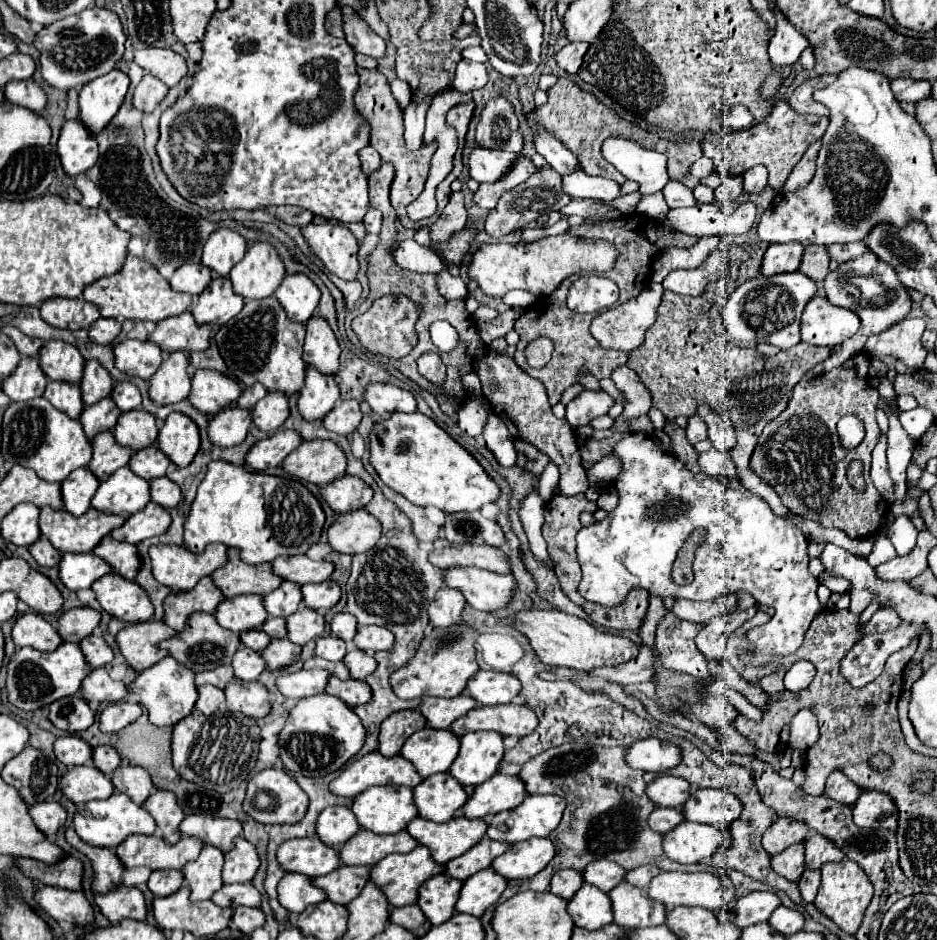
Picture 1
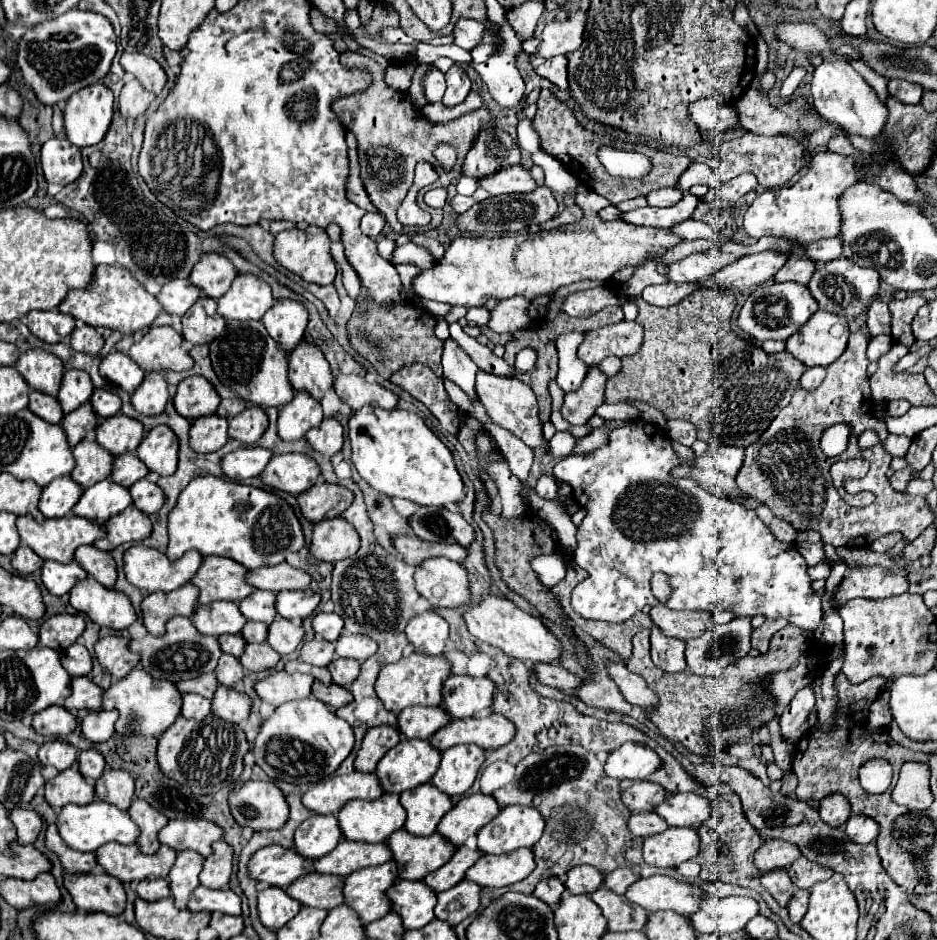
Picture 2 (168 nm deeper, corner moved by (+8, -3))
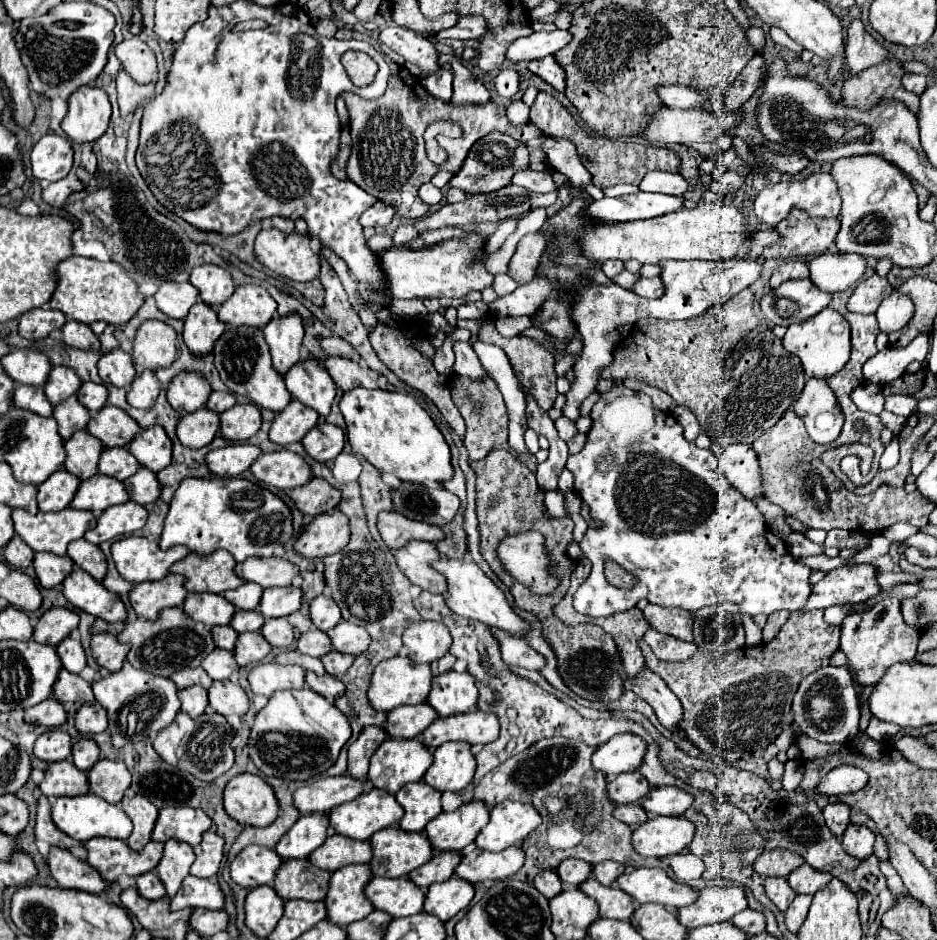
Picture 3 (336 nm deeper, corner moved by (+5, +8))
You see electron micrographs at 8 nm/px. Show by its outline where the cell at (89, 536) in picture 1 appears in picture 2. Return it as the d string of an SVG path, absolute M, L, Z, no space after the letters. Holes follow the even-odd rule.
M74 513L66 515L66 517L60 517L60 519L46 519L44 523L38 523L30 515L22 515L22 517L18 517L16 527L18 527L20 539L22 539L24 545L28 545L32 551L36 551L44 561L50 559L50 561L58 561L58 563L70 563L74 559L74 551L80 545L94 543L94 541L98 541L98 539L102 539L106 535L102 525L98 525L98 523L90 521L90 519L78 517Z

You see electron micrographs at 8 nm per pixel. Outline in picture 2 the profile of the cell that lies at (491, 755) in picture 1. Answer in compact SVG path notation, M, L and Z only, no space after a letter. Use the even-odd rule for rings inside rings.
M478 745L450 747L442 753L442 763L432 777L432 783L450 797L462 795L472 787L484 761L486 753L478 749Z

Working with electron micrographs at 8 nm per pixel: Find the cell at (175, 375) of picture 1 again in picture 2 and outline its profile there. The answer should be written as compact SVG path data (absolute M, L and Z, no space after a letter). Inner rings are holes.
M162 371L146 373L146 379L142 385L132 393L132 405L138 413L144 415L158 415L166 407L170 399L168 393L168 381Z

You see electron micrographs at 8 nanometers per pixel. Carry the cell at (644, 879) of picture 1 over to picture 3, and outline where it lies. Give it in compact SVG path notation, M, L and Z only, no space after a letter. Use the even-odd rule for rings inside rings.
M601 862L597 866L593 866L591 874L603 884L603 886L611 886L617 876L621 876L625 872L625 866L619 864L619 862Z

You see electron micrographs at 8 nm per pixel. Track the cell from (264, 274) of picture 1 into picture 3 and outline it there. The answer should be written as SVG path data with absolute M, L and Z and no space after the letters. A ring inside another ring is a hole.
M239 286L233 296L219 308L217 318L231 326L263 328L275 314L277 306L271 294L261 286Z

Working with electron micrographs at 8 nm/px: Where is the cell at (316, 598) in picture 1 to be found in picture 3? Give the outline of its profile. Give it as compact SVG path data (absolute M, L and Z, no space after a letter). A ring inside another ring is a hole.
M295 586L289 588L267 588L261 596L259 612L265 618L279 618L297 612L301 606L301 590Z

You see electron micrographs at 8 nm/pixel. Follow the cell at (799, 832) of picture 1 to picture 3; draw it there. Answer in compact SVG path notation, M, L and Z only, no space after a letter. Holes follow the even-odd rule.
M773 850L773 852L763 852L755 864L753 870L761 876L773 876L773 878L785 878L789 876L793 870L797 870L797 866L803 864L803 858L789 852L789 850Z

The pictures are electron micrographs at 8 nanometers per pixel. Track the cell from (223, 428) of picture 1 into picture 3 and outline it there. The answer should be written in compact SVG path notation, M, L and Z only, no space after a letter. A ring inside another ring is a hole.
M199 408L197 412L183 414L177 422L177 438L187 448L203 448L219 432L219 414Z

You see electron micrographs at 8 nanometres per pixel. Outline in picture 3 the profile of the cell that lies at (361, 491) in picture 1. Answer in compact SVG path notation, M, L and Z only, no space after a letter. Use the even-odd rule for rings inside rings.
M311 478L305 486L289 492L289 498L303 516L319 516L323 512L331 512L337 506L341 490L329 486L329 482L323 478Z

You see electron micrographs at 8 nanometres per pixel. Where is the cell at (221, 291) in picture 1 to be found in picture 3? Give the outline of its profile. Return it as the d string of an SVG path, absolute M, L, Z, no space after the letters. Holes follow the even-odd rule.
M197 302L185 318L183 340L193 356L205 356L213 352L213 346L223 332L225 324L217 320L213 308L205 306L203 302Z

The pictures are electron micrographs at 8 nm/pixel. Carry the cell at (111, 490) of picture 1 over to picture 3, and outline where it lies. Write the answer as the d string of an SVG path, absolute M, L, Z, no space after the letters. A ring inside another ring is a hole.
M95 474L79 484L79 490L75 498L71 500L69 508L77 510L107 510L109 506L123 504L129 500L129 494L125 492L123 482L117 478L109 478L103 474Z

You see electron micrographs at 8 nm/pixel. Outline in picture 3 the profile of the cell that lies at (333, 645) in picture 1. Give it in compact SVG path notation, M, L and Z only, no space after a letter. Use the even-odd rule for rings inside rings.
M309 630L309 632L303 632L297 640L297 650L301 654L307 654L307 656L325 656L329 650L331 650L331 640L325 632L321 630Z

